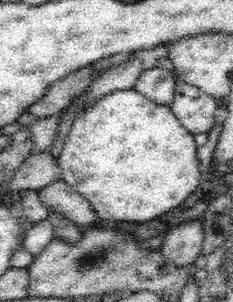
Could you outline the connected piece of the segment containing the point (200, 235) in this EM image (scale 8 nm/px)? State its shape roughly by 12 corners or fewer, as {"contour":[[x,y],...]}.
{"contour":[[204,223],[174,226],[160,248],[168,263],[188,266],[201,255]]}

